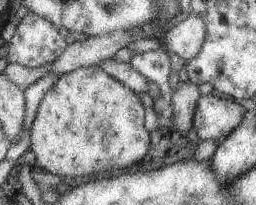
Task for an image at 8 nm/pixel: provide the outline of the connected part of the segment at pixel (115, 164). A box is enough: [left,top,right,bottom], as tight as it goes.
[30,66,151,178]

